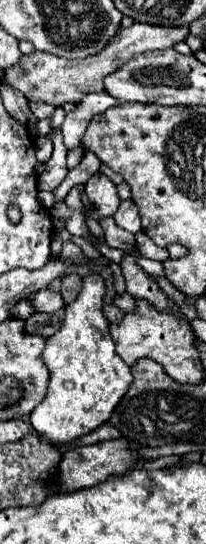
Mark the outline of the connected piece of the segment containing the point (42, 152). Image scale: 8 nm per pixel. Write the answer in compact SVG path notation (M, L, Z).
M40 136L38 142L36 142L36 156L38 156L38 162L46 162L52 154L52 140L46 138L46 136Z

